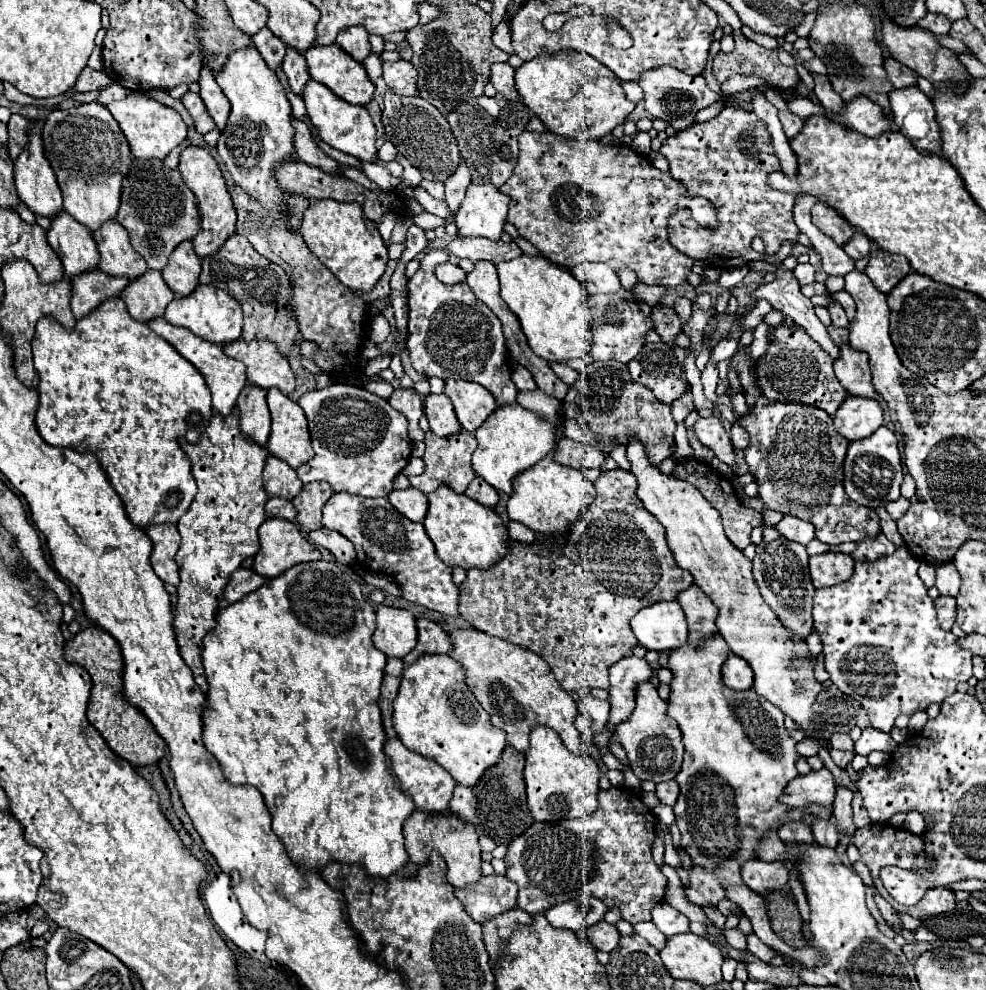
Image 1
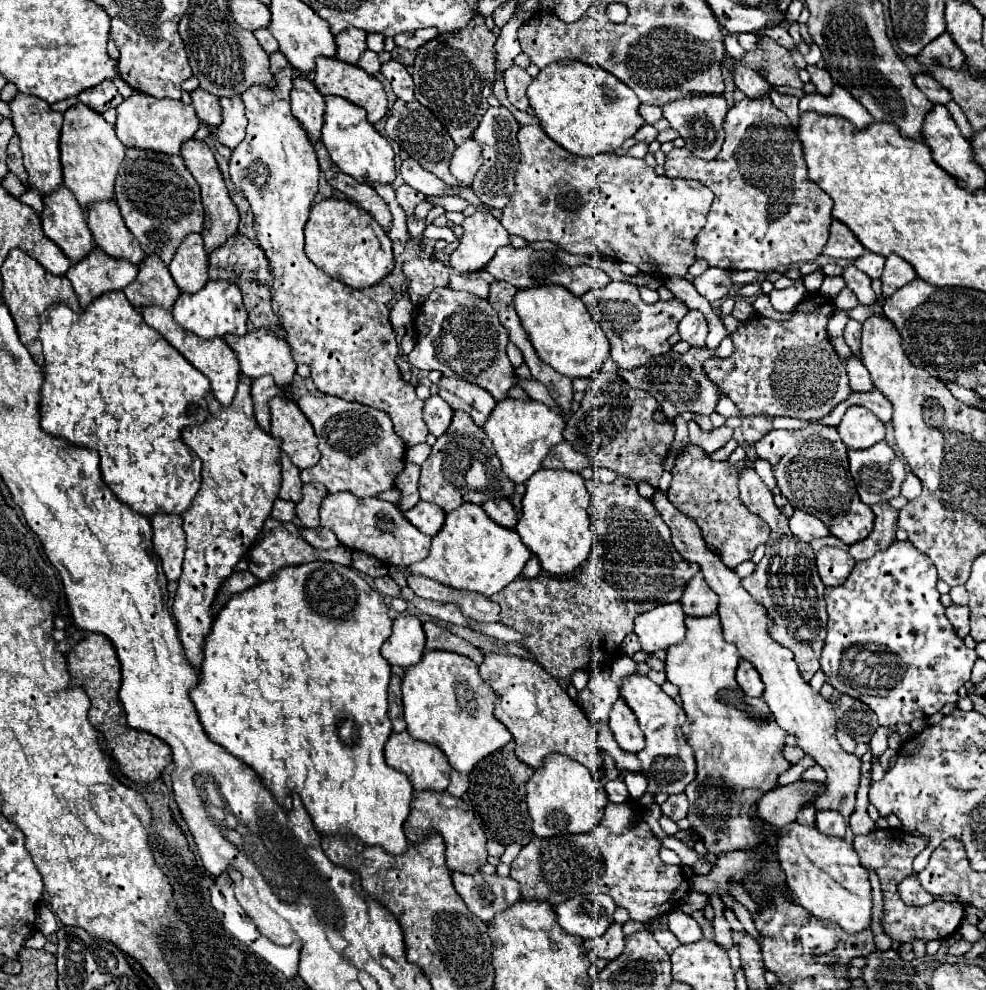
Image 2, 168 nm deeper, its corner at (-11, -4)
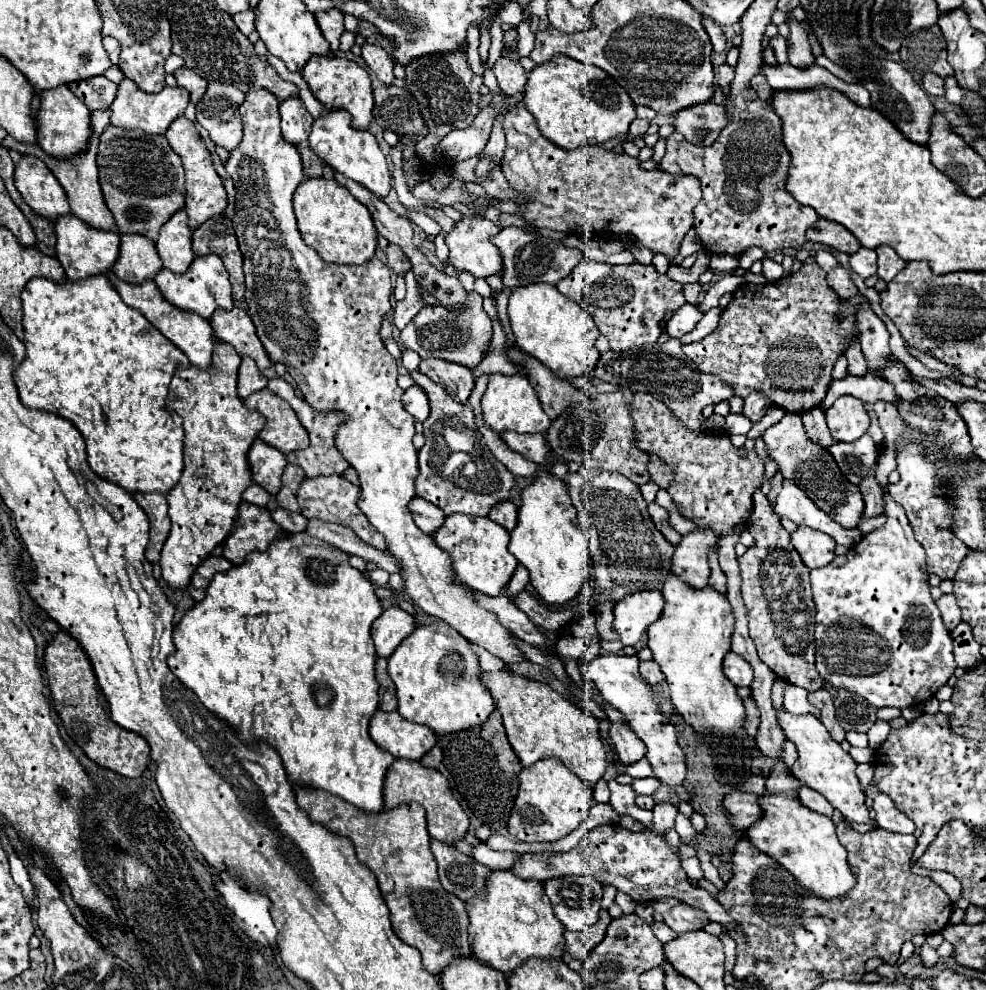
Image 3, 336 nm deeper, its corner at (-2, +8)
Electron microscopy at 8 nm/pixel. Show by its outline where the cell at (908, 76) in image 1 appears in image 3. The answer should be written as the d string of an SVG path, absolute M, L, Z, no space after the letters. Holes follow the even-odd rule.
M925 74L923 76L923 88L933 94L933 96L943 96L945 94L945 88L943 88L943 78L935 76L935 74Z

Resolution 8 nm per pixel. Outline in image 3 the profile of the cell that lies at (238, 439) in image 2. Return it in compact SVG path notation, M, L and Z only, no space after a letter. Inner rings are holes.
M215 338L211 366L207 370L179 366L169 384L167 406L183 418L185 428L185 466L181 480L167 494L171 532L163 544L159 560L163 578L171 588L185 590L199 562L203 562L209 552L229 536L237 520L241 494L253 484L247 450L257 438L257 432L265 426L265 418L247 408L237 396L239 364L241 356L235 348Z

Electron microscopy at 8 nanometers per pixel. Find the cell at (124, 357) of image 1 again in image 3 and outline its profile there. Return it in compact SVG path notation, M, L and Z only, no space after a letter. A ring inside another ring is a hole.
M105 274L75 280L75 282L65 280L61 284L55 280L49 280L49 278L31 278L25 284L25 292L21 294L21 300L23 300L23 322L21 324L23 324L23 332L25 332L23 342L25 342L27 354L25 354L25 360L13 372L13 380L15 380L15 386L19 390L21 402L27 408L47 410L47 412L53 412L53 414L73 422L75 428L85 438L85 448L87 448L87 456L89 456L87 464L91 466L91 470L97 476L101 476L101 478L105 478L117 486L123 486L127 492L161 492L161 494L167 494L175 486L175 482L179 482L181 470L183 470L183 426L173 422L173 412L167 408L167 392L169 392L169 382L175 374L175 368L179 364L189 366L187 356L171 340L167 340L139 310L127 306Z

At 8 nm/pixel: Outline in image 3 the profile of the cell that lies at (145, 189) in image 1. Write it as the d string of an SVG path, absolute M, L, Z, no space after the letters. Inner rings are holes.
M109 124L101 134L97 166L105 204L121 234L135 232L157 240L159 228L185 204L185 170L181 158L161 134L125 130Z

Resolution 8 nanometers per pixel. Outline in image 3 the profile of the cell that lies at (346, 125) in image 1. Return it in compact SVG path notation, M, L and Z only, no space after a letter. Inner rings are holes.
M329 110L325 112L323 118L315 120L313 132L309 134L309 146L327 166L331 166L335 172L343 174L345 178L351 178L353 182L361 184L375 196L385 198L389 194L391 174L389 174L385 154L381 152L371 132L351 128L351 116L347 114L347 110Z

